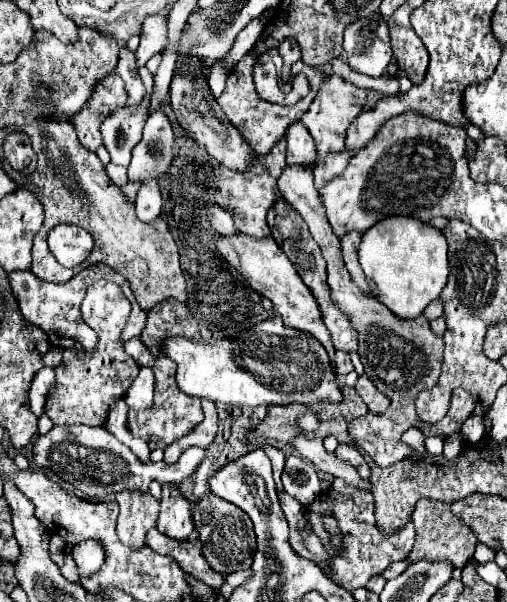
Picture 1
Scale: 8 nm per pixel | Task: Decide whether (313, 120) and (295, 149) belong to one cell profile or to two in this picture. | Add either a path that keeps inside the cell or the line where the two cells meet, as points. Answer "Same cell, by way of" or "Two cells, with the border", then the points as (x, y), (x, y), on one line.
Two cells, with the border (300, 121), (312, 135), (313, 145), (316, 147), (317, 154), (317, 158), (314, 160), (315, 165)

